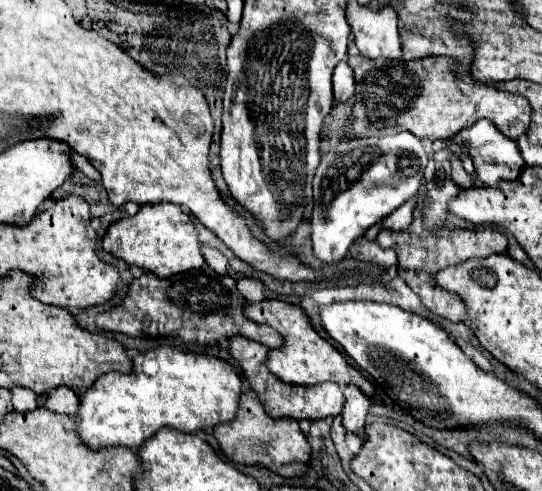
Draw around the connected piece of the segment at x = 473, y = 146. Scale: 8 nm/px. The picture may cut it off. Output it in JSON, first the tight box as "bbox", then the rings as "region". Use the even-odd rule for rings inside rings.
{"bbox":[455,120,525,186],"region":[[[477,120],[471,128],[463,130],[457,138],[455,138],[455,144],[457,148],[467,154],[473,164],[475,164],[475,174],[477,178],[487,184],[487,186],[497,186],[499,182],[503,180],[515,180],[515,176],[519,176],[521,168],[525,166],[521,154],[519,154],[519,148],[517,148],[517,142],[513,140],[507,140],[499,130],[497,126],[491,122],[491,120]]]}

